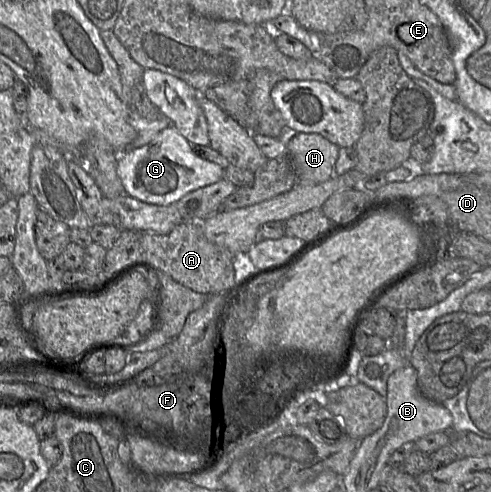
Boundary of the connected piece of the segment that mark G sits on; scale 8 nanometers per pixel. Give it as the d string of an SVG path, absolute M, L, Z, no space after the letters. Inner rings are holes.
M173 126L162 130L151 142L119 154L117 174L127 195L148 204L168 206L186 194L224 178L225 168L198 156L193 145Z

